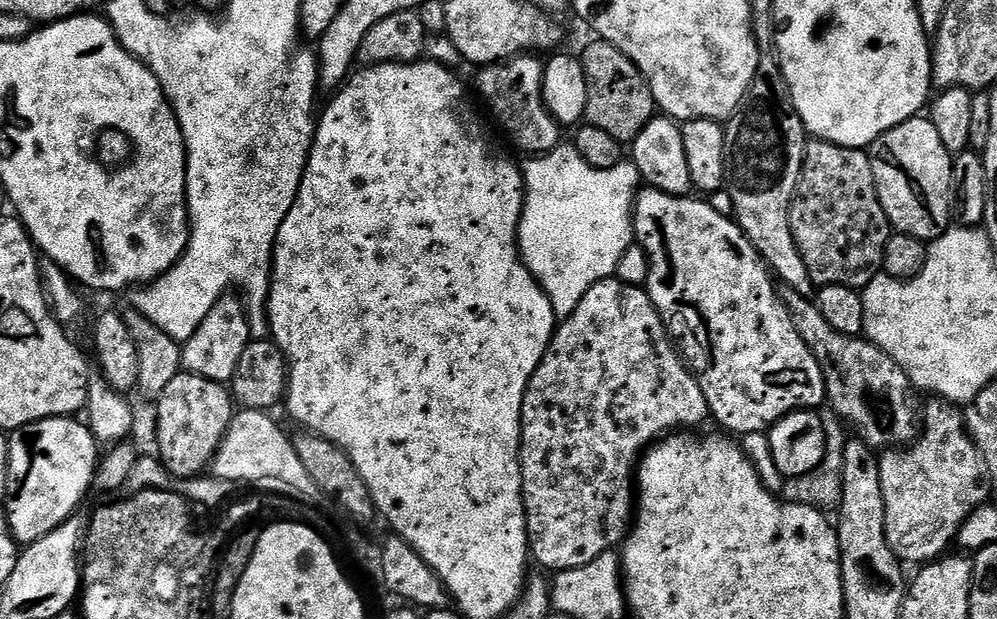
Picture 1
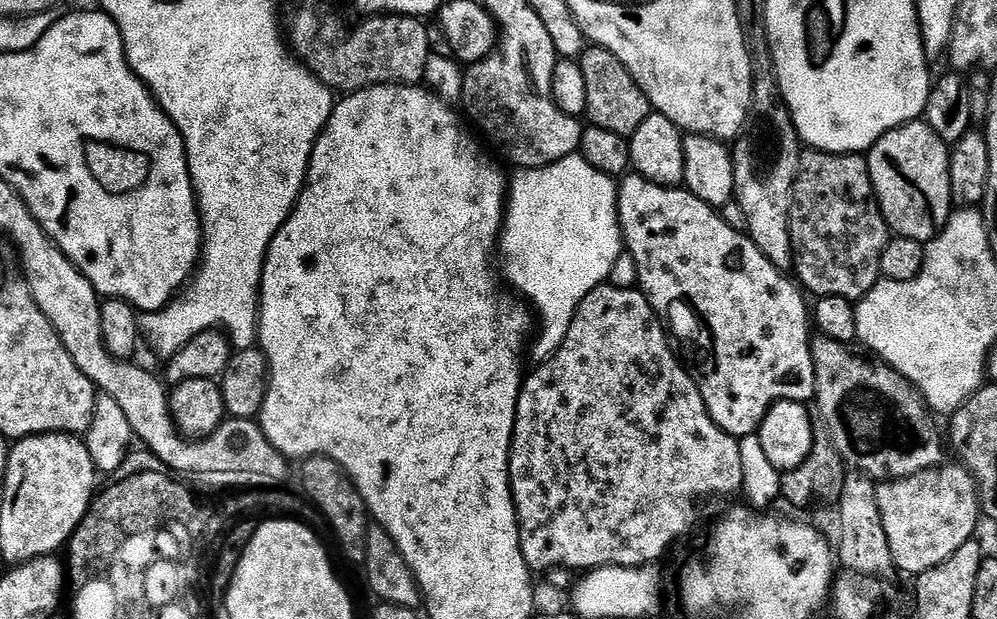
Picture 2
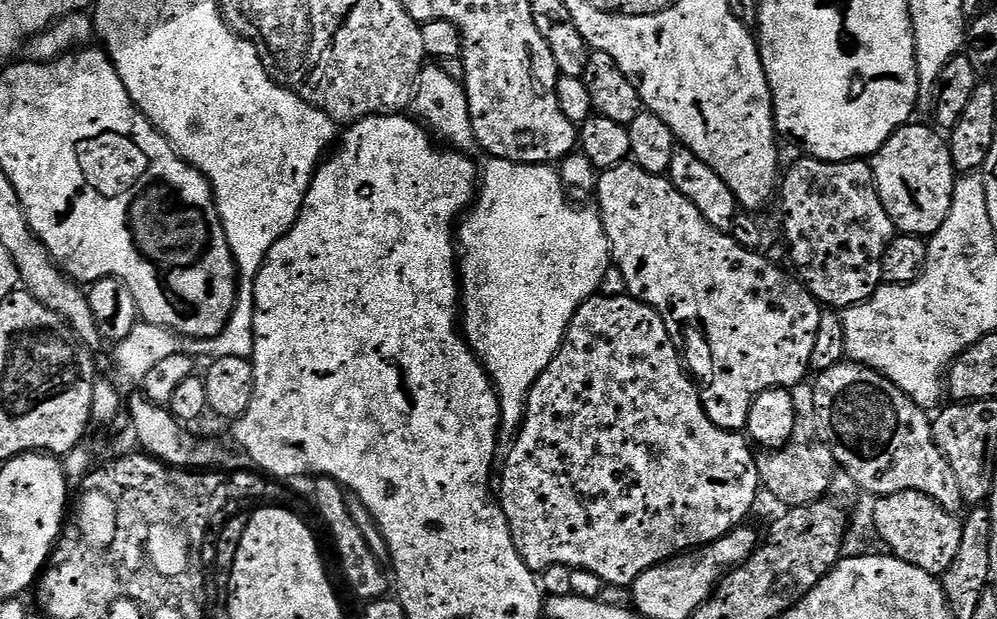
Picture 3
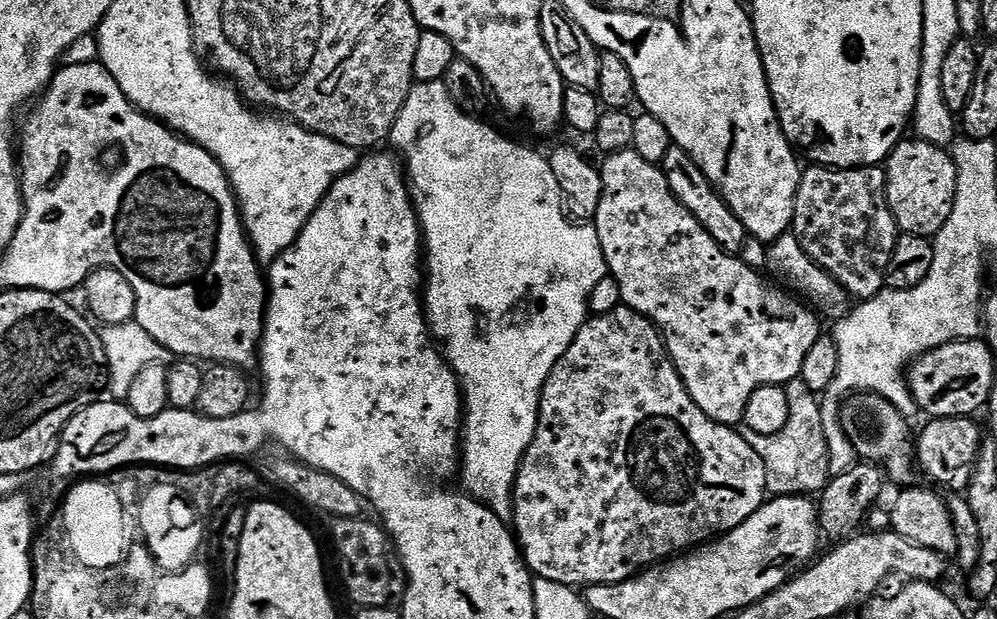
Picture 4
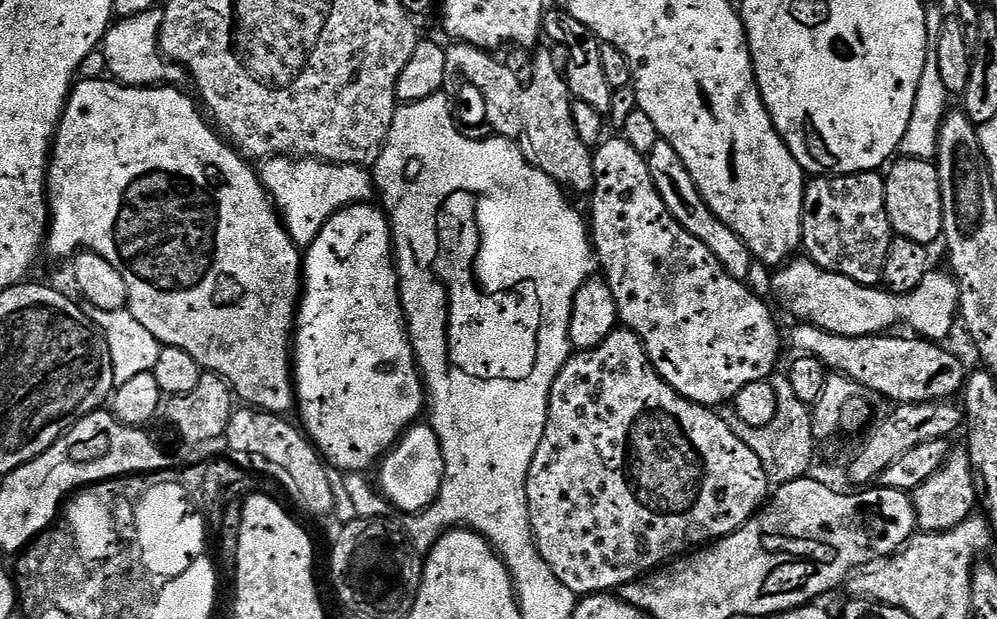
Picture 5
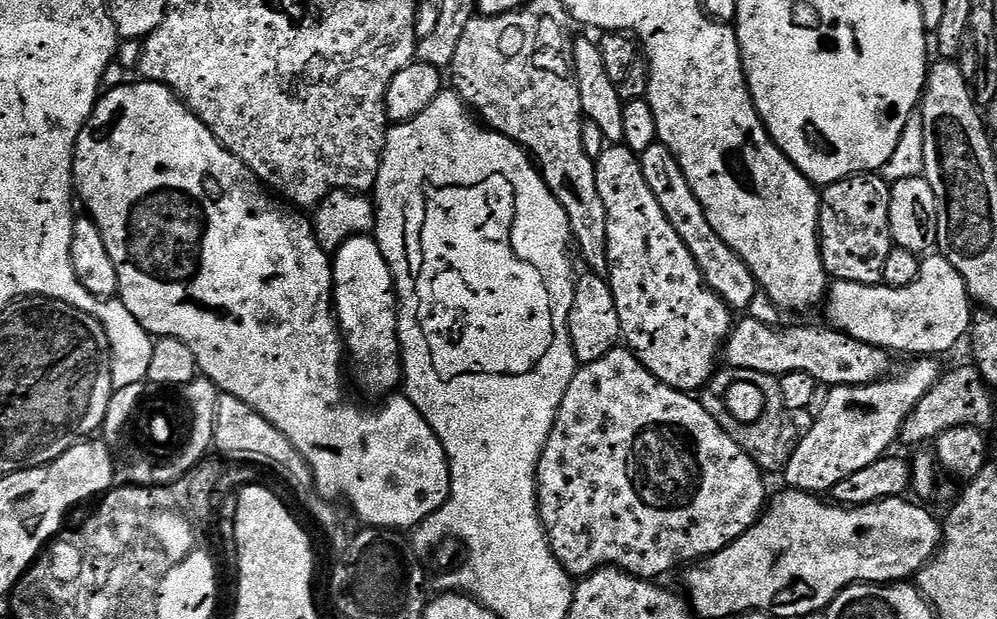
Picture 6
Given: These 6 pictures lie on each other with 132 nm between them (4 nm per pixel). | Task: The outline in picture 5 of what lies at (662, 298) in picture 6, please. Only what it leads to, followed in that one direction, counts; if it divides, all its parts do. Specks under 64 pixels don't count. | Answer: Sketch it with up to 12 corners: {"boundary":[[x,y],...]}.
{"boundary":[[605,139],[590,235],[619,323],[713,410],[768,380],[780,328]]}

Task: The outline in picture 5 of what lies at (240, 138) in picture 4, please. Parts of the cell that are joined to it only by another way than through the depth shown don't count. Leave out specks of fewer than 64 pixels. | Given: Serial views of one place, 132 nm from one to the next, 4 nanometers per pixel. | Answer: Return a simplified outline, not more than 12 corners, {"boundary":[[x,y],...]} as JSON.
{"boundary":[[269,156],[258,175],[297,248],[374,196],[363,164]]}

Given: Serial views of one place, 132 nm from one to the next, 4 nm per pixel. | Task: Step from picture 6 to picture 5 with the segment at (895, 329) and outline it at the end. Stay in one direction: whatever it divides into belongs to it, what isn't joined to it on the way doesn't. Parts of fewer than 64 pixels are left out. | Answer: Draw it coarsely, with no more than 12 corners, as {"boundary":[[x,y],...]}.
{"boundary":[[807,258],[772,272],[793,321],[835,336],[895,324],[944,342],[957,327],[956,277],[930,270],[893,294]]}

